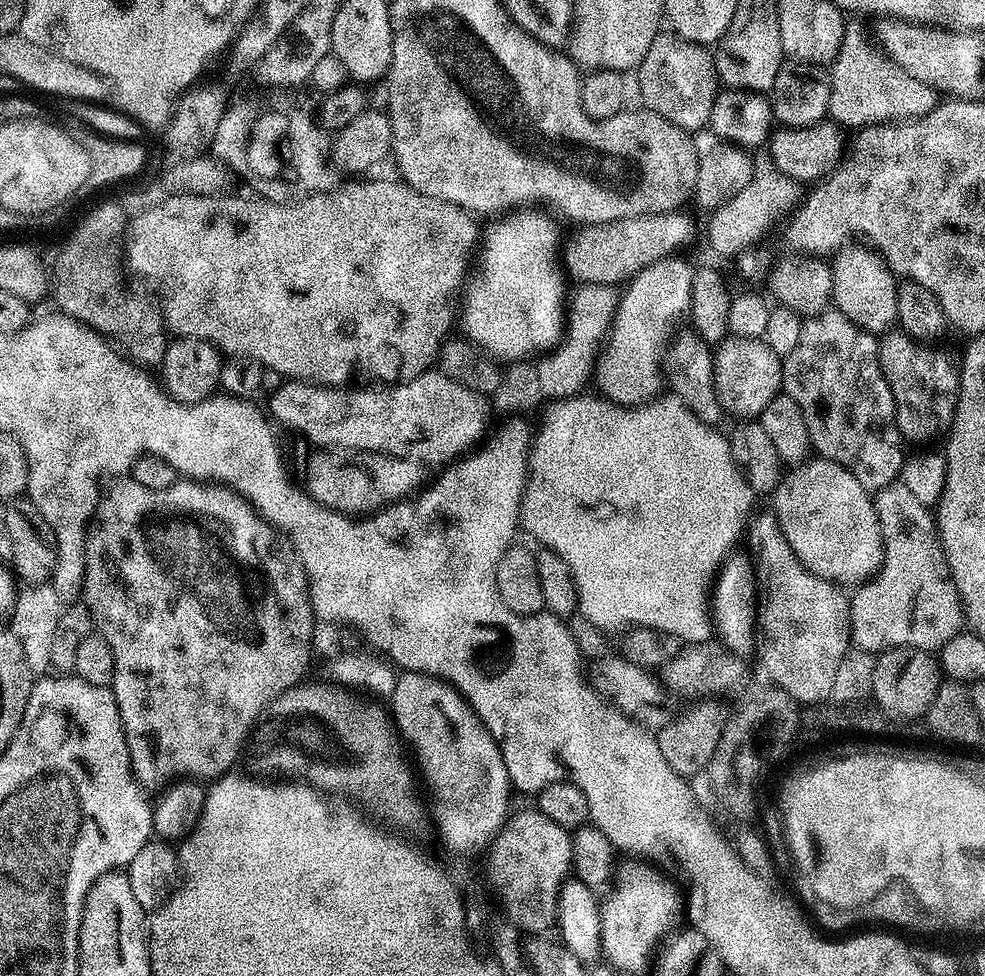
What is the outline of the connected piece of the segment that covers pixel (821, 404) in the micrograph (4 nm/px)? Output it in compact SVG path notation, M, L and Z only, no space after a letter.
M825 310L816 316L804 320L798 346L783 357L784 383L783 395L794 398L806 418L806 430L810 434L812 448L823 459L838 462L869 493L875 494L888 484L892 484L901 475L906 459L905 441L896 425L896 407L894 394L882 374L880 365L880 346L877 337L871 332L859 328L850 318L835 310Z

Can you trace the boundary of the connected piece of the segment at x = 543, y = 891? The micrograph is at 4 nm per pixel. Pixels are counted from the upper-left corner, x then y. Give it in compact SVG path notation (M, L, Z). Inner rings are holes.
M520 810L510 816L508 823L511 827L508 832L503 832L503 845L495 855L495 864L498 865L504 896L507 897L506 916L517 924L515 927L521 933L544 934L548 927L556 924L560 890L574 868L572 838L569 829L558 826L558 822L550 822L550 818L538 810L531 811ZM520 820L524 820L524 828L516 828Z

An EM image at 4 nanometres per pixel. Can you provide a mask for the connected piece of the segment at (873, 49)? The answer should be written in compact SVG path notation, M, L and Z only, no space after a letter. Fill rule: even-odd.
M849 23L845 27L842 46L830 64L828 116L845 129L859 130L870 124L911 120L934 110L938 103L937 90L910 78L910 74L898 74L894 61L888 59L874 40L873 44L862 25Z

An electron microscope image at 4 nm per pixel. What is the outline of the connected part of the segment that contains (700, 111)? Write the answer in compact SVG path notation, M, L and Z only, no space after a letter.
M675 34L657 35L650 50L635 69L636 84L640 87L643 107L656 112L663 120L696 134L699 128L708 128L708 119L718 95L718 81L714 56L705 45L684 40Z

